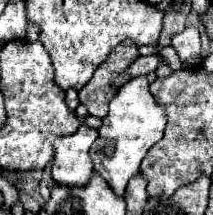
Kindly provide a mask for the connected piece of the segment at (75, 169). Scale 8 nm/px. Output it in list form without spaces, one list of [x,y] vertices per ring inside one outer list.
[[[80,125],[80,129],[74,135],[56,141],[52,175],[58,185],[66,185],[66,187],[88,185],[94,173],[88,151],[96,141],[96,137],[98,137],[96,129]]]

